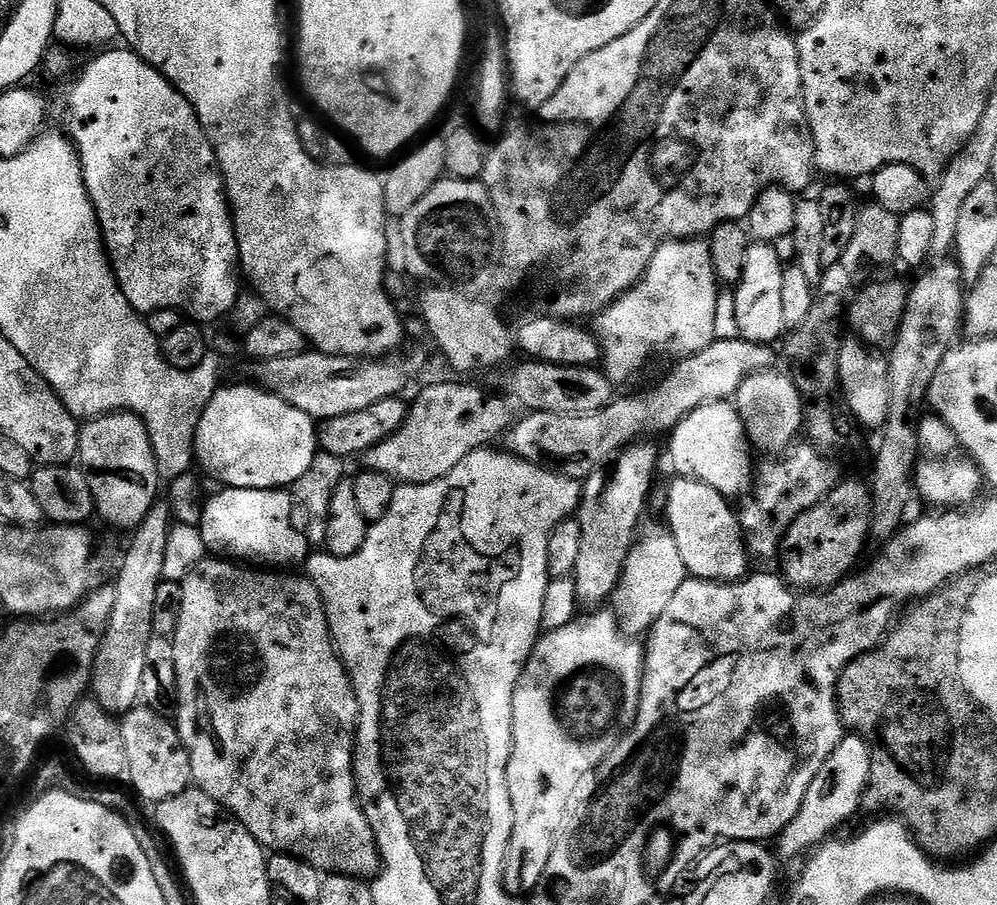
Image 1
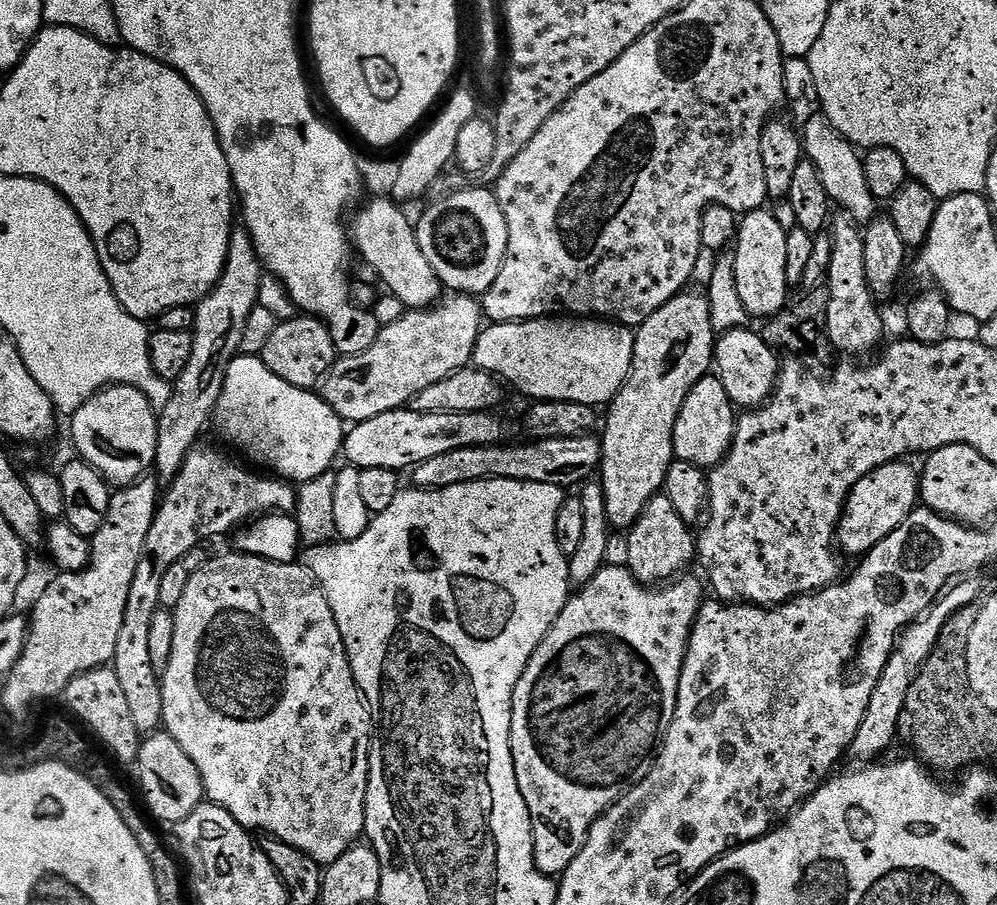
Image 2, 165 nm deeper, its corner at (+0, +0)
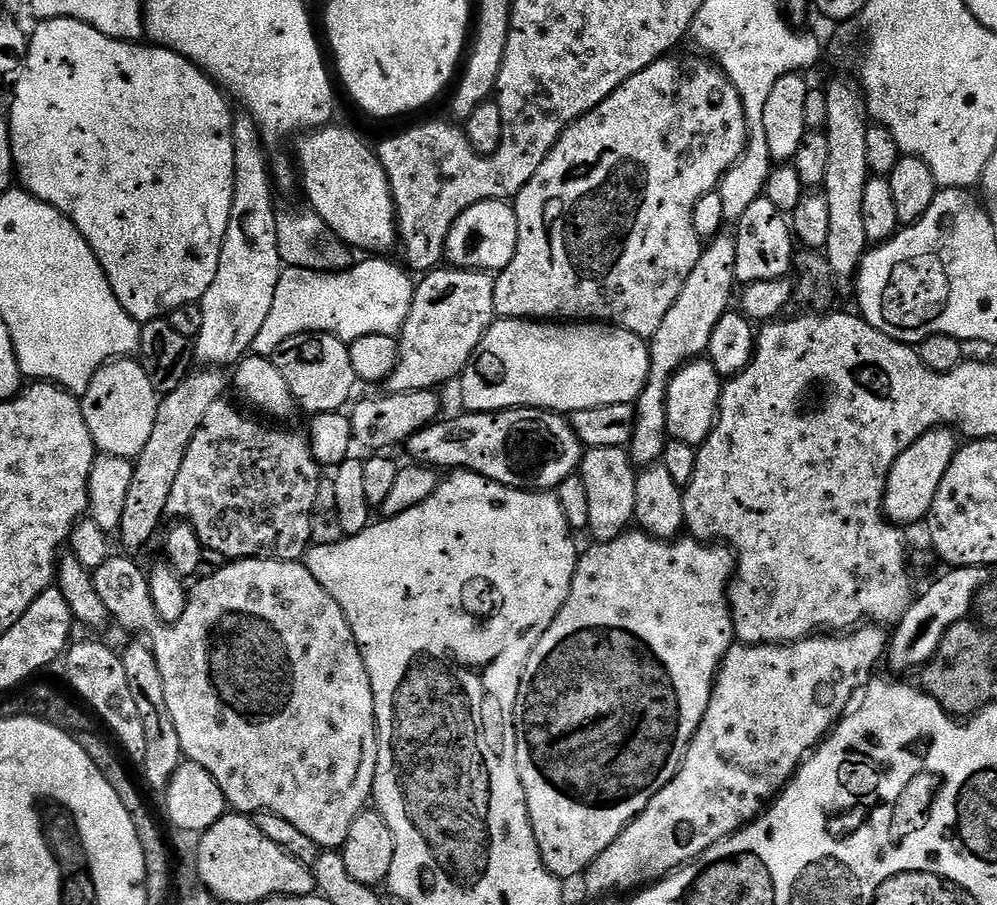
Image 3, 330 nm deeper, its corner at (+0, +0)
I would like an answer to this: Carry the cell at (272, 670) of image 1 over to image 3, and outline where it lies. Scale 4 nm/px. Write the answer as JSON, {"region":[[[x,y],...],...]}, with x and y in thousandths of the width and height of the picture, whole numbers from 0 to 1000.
{"region":[[[109,613],[108,619],[92,632],[94,652],[98,652],[98,661],[102,661],[111,684],[115,688],[117,685],[126,697],[144,698],[147,694],[156,693],[152,698],[150,715],[156,724],[158,745],[162,745],[166,785],[171,785],[171,793],[175,793],[175,807],[179,807],[182,832],[203,846],[203,851],[207,851],[207,855],[219,864],[230,894],[241,899],[279,899],[279,904],[287,904],[287,908],[291,908],[296,916],[303,917],[303,922],[307,922],[307,926],[311,926],[311,930],[323,939],[344,938],[351,922],[351,913],[355,913],[355,904],[359,904],[373,884],[373,870],[379,846],[379,815],[371,745],[367,745],[367,731],[363,731],[363,723],[351,696],[351,687],[347,687],[343,670],[339,670],[339,665],[335,665],[335,661],[323,652],[319,639],[311,634],[308,622],[295,619],[234,619],[218,628],[208,641],[192,646],[189,669],[187,674],[183,674],[183,683],[179,683],[179,687],[171,692],[157,692],[156,676],[152,672],[148,651],[148,636],[134,620],[127,619],[132,617],[124,614]]]}

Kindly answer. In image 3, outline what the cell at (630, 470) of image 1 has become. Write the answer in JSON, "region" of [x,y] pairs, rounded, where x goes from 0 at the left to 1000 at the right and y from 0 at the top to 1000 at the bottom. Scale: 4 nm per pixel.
{"region":[[[734,259],[717,261],[709,273],[703,277],[700,285],[700,294],[696,294],[696,298],[692,298],[692,307],[688,307],[688,316],[684,316],[684,325],[680,325],[680,329],[676,334],[676,338],[672,338],[672,344],[668,347],[668,351],[664,351],[664,360],[660,360],[660,365],[652,373],[650,421],[642,439],[636,443],[638,449],[638,470],[636,471],[636,480],[634,481],[634,490],[632,492],[632,503],[635,513],[649,515],[659,512],[665,505],[670,475],[668,471],[668,449],[666,448],[668,435],[670,434],[670,424],[674,421],[674,414],[682,408],[682,403],[705,394],[709,390],[712,382],[712,373],[716,368],[716,362],[720,359],[720,354],[732,343],[733,336],[730,335],[733,331],[735,335],[736,331],[734,317],[739,317],[739,314],[738,262]]]}

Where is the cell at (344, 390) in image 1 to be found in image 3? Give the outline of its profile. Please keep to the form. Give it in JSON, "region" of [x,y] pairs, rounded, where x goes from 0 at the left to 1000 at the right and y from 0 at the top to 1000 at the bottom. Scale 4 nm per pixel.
{"region":[[[442,294],[422,309],[416,315],[411,347],[399,368],[401,390],[387,421],[390,434],[437,431],[448,420],[456,421],[497,349],[497,312],[490,302]]]}

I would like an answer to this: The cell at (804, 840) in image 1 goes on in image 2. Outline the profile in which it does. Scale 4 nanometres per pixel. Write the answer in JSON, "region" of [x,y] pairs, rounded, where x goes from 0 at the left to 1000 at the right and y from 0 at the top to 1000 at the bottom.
{"region":[[[967,639],[962,643],[956,644],[944,657],[943,662],[927,677],[923,684],[911,691],[903,699],[899,717],[893,723],[889,731],[889,740],[885,740],[885,749],[881,749],[881,758],[877,758],[877,767],[873,767],[873,780],[869,780],[869,793],[865,793],[865,802],[861,802],[861,811],[857,811],[857,820],[853,828],[854,834],[859,834],[863,842],[875,842],[883,835],[895,821],[900,821],[901,810],[903,808],[903,790],[905,780],[909,780],[909,767],[913,758],[921,749],[929,727],[939,716],[941,705],[945,701],[945,692],[961,674],[969,670],[979,667],[984,662],[983,645],[979,639]]]}

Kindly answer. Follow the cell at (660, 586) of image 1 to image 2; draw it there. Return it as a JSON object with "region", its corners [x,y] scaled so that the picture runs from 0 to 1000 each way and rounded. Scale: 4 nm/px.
{"region":[[[668,547],[657,548],[648,555],[648,564],[629,585],[630,619],[628,627],[638,635],[643,645],[662,648],[673,643],[687,631],[690,622],[699,618],[698,592],[695,585],[676,564],[676,555]]]}

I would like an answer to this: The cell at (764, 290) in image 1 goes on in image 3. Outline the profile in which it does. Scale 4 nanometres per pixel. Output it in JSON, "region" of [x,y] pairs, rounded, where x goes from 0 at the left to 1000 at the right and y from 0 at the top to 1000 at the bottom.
{"region":[[[768,219],[752,223],[748,228],[748,236],[737,249],[736,260],[738,262],[738,308],[743,315],[764,312],[765,309],[779,309],[781,305],[790,305],[796,296],[796,262],[792,251],[792,243],[787,235],[776,228]]]}

